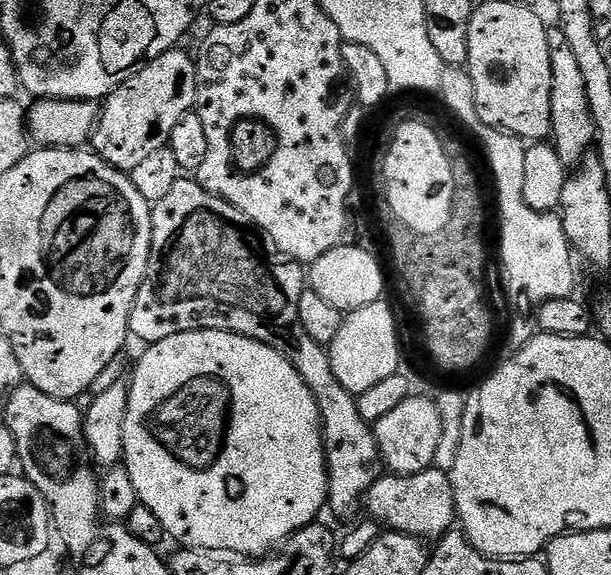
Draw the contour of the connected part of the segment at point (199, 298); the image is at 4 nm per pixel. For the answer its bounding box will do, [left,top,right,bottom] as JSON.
[130,177,384,520]

